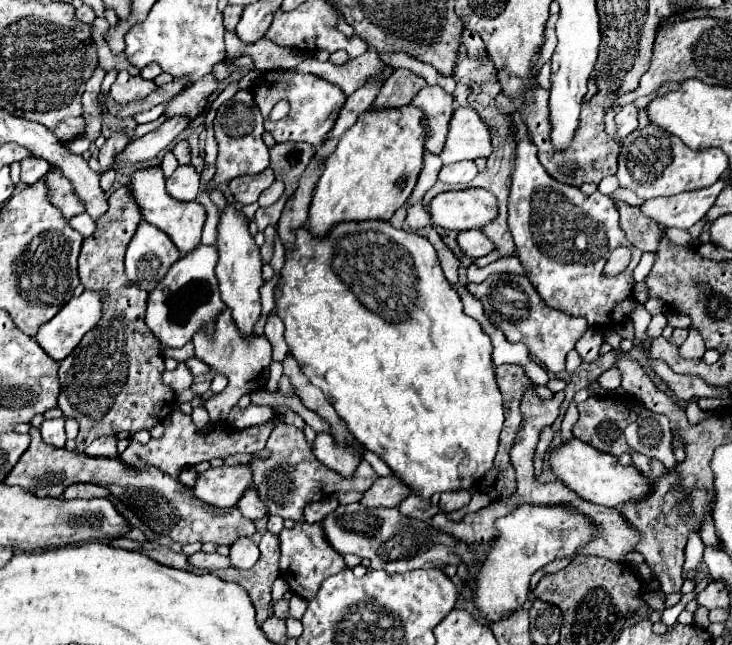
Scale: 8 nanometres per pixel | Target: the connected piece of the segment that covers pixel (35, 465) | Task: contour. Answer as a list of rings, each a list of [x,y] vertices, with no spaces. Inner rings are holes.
[[[30,427],[30,435],[32,435],[32,443],[28,451],[20,457],[16,467],[4,479],[4,483],[8,485],[20,485],[32,489],[38,497],[46,497],[46,495],[62,497],[66,487],[74,483],[102,485],[116,499],[120,499],[128,509],[132,509],[154,533],[158,535],[166,533],[170,539],[178,541],[180,545],[188,545],[196,541],[208,543],[208,539],[220,539],[220,541],[212,541],[214,545],[232,545],[238,537],[252,537],[256,531],[254,521],[244,519],[244,515],[236,507],[224,511],[206,505],[204,501],[196,499],[190,487],[182,485],[178,479],[172,479],[170,475],[164,475],[156,467],[144,467],[142,471],[136,471],[134,467],[128,467],[120,457],[112,457],[112,459],[88,457],[86,453],[76,453],[76,451],[46,445],[36,427]]]

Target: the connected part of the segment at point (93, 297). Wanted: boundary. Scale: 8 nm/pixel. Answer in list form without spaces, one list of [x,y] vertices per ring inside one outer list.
[[[84,291],[80,297],[72,297],[60,313],[40,327],[36,333],[38,345],[54,359],[66,359],[80,339],[96,327],[102,315],[102,295]]]

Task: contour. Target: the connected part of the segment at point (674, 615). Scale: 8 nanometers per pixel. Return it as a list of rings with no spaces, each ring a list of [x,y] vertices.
[[[694,591],[683,595],[679,603],[671,608],[666,608],[663,610],[661,621],[668,627],[674,626],[677,622],[678,616],[685,609],[685,606],[695,598]]]

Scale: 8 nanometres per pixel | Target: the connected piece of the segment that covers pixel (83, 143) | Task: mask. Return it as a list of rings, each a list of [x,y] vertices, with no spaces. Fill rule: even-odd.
[[[76,137],[74,141],[68,141],[68,143],[64,143],[64,147],[68,147],[72,153],[76,153],[76,155],[82,155],[84,151],[88,151],[88,147],[90,147],[90,141],[86,139],[86,137]]]

